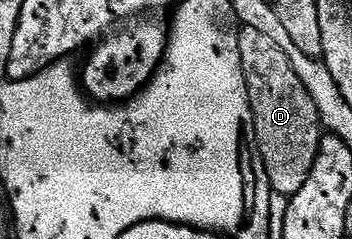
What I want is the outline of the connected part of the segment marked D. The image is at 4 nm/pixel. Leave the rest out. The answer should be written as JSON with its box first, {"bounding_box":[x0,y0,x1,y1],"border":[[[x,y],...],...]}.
{"bounding_box":[239,26,325,200],"border":[[[244,26],[239,32],[239,51],[247,85],[249,116],[255,122],[257,153],[265,164],[272,195],[284,194],[284,199],[289,200],[301,192],[305,180],[309,180],[319,145],[325,137],[319,109],[313,104],[313,96],[309,96],[309,88],[301,84],[301,76],[293,72],[289,56],[273,44],[270,36],[263,35],[258,28]]]}

